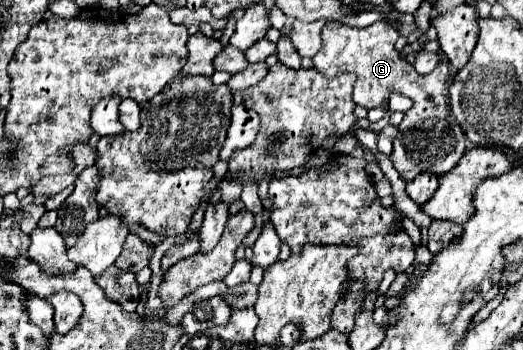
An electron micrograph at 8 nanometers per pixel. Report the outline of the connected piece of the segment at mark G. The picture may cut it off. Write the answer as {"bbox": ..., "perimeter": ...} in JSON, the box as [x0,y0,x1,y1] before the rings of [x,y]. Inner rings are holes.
{"bbox":[314,21,466,181],"perimeter":[[[328,21],[322,29],[322,47],[314,57],[314,67],[326,75],[356,73],[358,79],[354,85],[354,103],[366,109],[386,105],[392,93],[410,97],[414,105],[404,113],[404,119],[398,127],[398,137],[394,139],[394,151],[390,155],[392,165],[404,181],[412,181],[412,177],[418,173],[448,173],[466,151],[466,135],[450,115],[448,105],[452,71],[448,63],[438,63],[432,73],[418,75],[414,67],[394,49],[396,39],[398,33],[382,21],[376,21],[364,29]]]}

